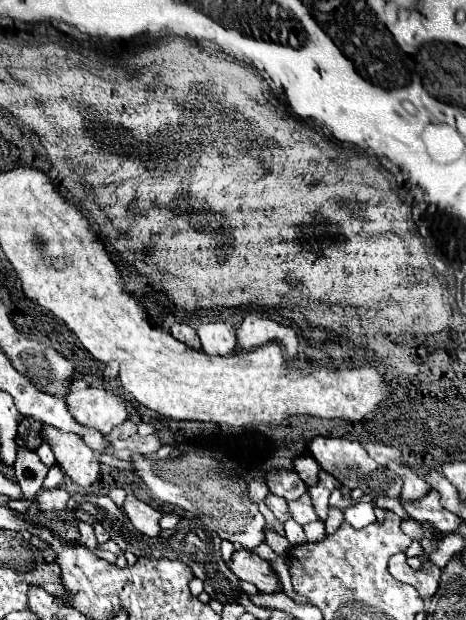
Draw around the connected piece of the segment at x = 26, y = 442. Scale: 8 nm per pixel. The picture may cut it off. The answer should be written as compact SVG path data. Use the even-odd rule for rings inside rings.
M23 417L23 421L19 423L17 445L35 451L35 449L43 443L43 439L41 439L41 435L39 435L39 427L41 427L41 423L35 421L33 417Z

